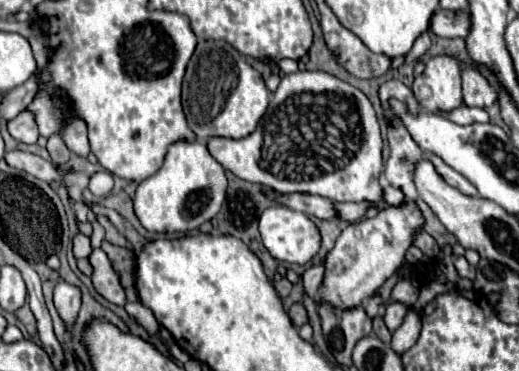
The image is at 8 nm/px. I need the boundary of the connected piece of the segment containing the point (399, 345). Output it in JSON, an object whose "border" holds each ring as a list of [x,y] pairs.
{"border":[[[408,310],[408,314],[404,316],[404,322],[400,324],[400,328],[392,334],[392,350],[396,354],[404,354],[408,348],[414,346],[414,342],[418,340],[420,334],[420,316],[414,310]]]}

